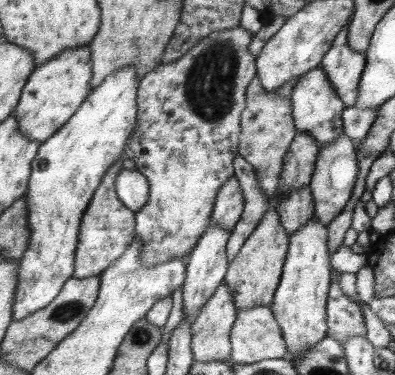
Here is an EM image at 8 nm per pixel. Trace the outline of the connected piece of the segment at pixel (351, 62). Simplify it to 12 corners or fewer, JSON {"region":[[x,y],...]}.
{"region":[[349,22],[320,66],[345,106],[357,100],[365,52],[347,44]]}

